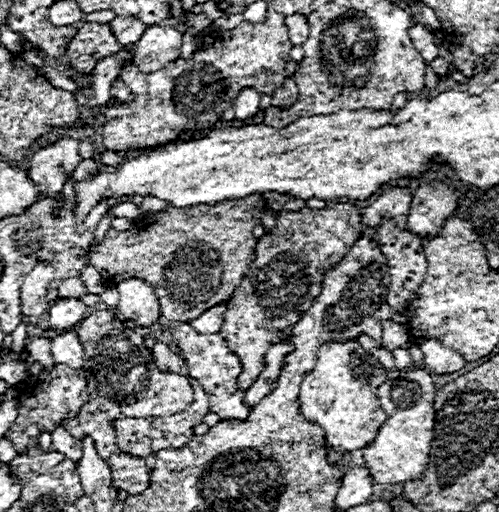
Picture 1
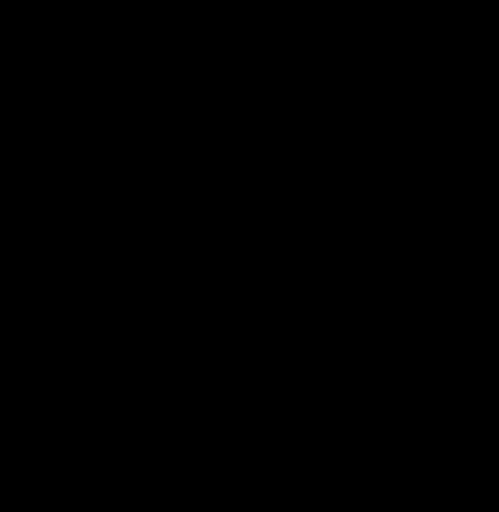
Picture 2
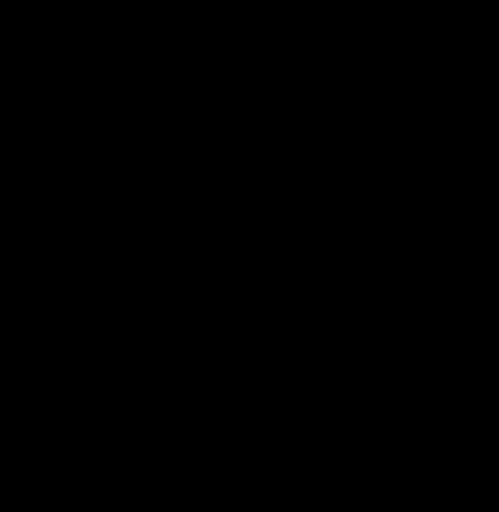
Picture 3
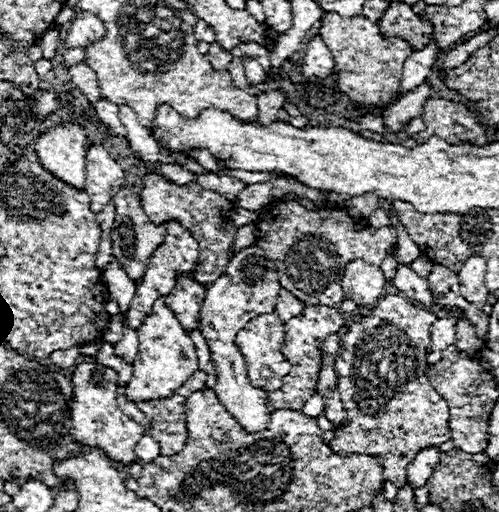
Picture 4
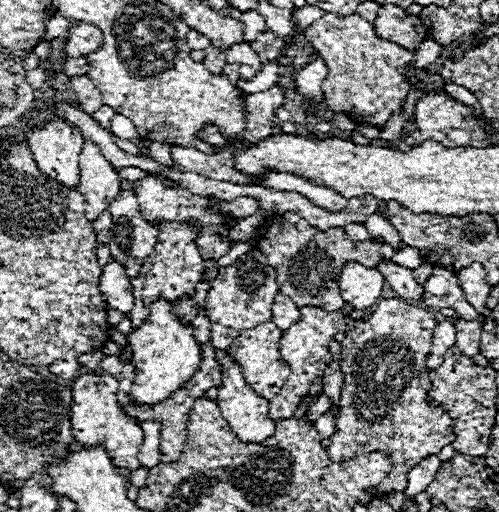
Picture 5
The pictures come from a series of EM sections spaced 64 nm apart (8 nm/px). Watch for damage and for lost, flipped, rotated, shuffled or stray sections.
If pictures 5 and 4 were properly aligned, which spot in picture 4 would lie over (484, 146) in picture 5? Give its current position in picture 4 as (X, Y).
(488, 144)

